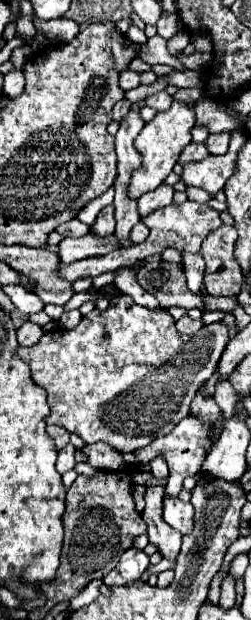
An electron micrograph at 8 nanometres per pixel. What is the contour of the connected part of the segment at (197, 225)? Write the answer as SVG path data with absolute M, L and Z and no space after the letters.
M184 202L180 206L176 204L170 204L166 208L160 208L152 214L148 214L144 218L144 222L148 222L148 228L150 228L150 236L146 238L146 242L142 244L134 244L132 248L126 248L126 250L114 250L110 254L104 254L104 256L92 256L92 258L86 258L86 260L80 260L80 262L74 262L74 264L60 264L58 266L58 276L64 278L64 280L78 280L78 278L94 278L102 272L112 272L114 268L122 268L124 264L134 264L138 260L144 260L152 254L160 254L166 246L172 246L180 252L192 252L196 254L200 250L200 242L204 240L204 236L208 236L208 232L220 228L220 216L216 210L212 210L210 206L206 204L198 204L198 202Z

